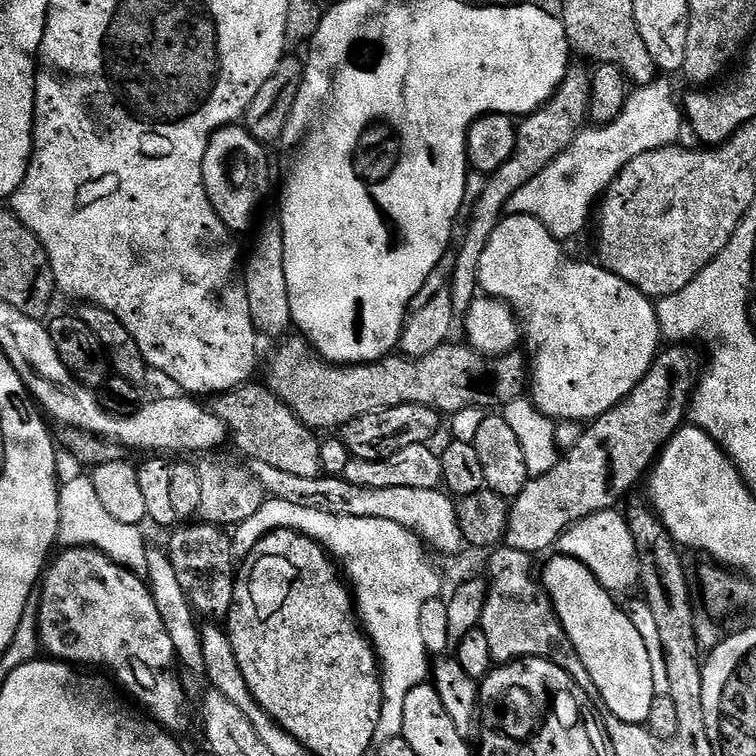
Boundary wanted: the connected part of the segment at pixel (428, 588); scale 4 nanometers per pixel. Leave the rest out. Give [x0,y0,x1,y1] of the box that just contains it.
[232,499,440,745]

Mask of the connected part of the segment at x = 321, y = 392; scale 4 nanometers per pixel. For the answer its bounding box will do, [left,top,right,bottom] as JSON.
[267,334,530,430]

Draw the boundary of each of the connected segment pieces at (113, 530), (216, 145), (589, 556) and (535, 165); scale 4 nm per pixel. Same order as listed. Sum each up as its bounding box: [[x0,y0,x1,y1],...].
[[56,474,150,574],[202,123,268,234],[558,511,640,594],[450,68,591,318]]

